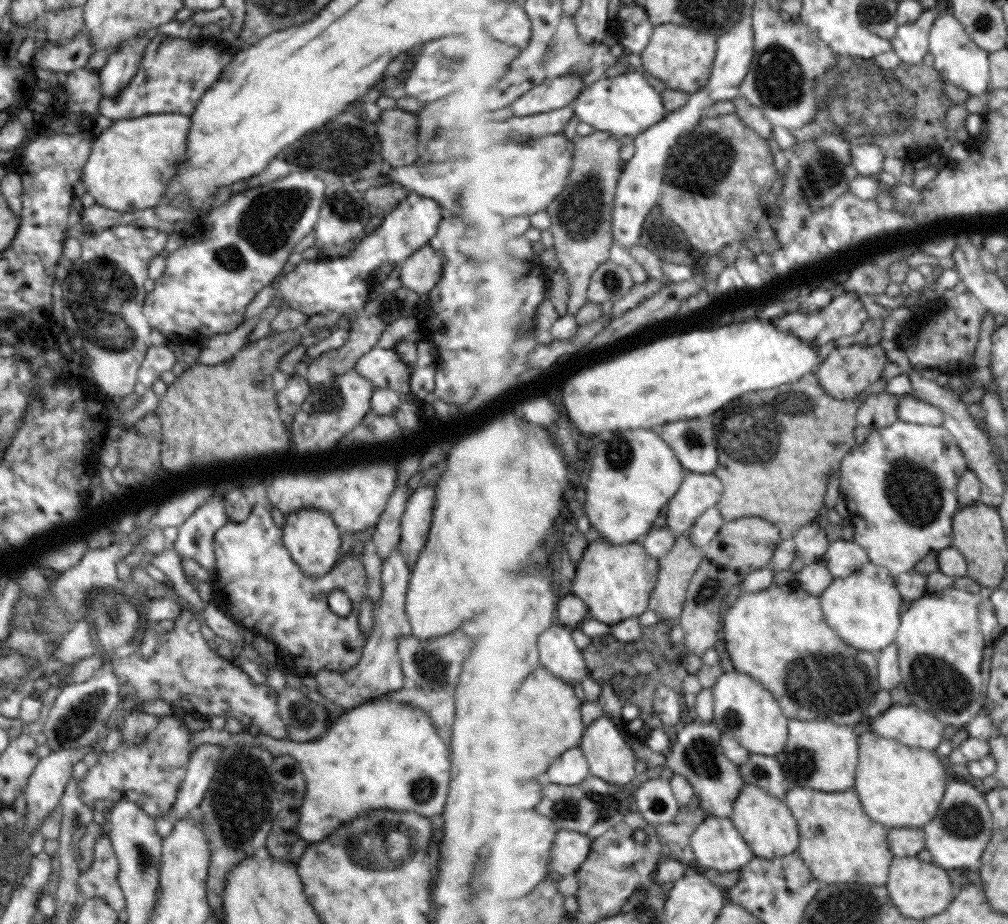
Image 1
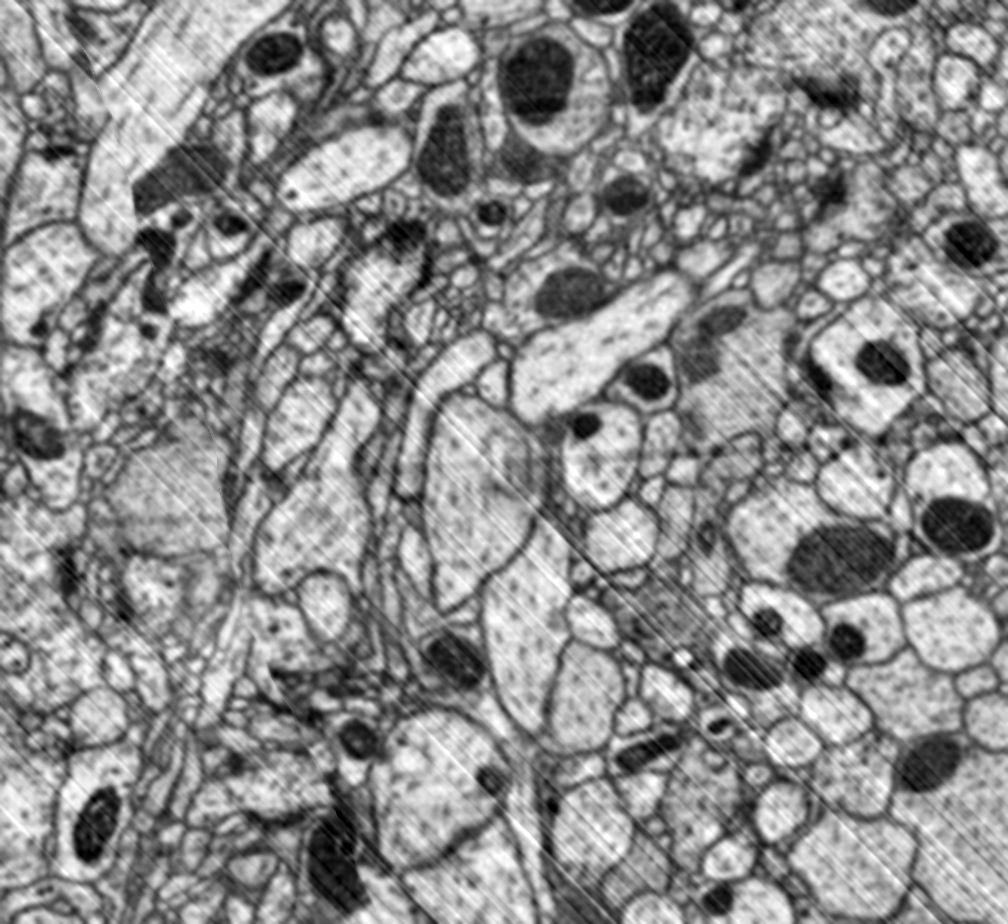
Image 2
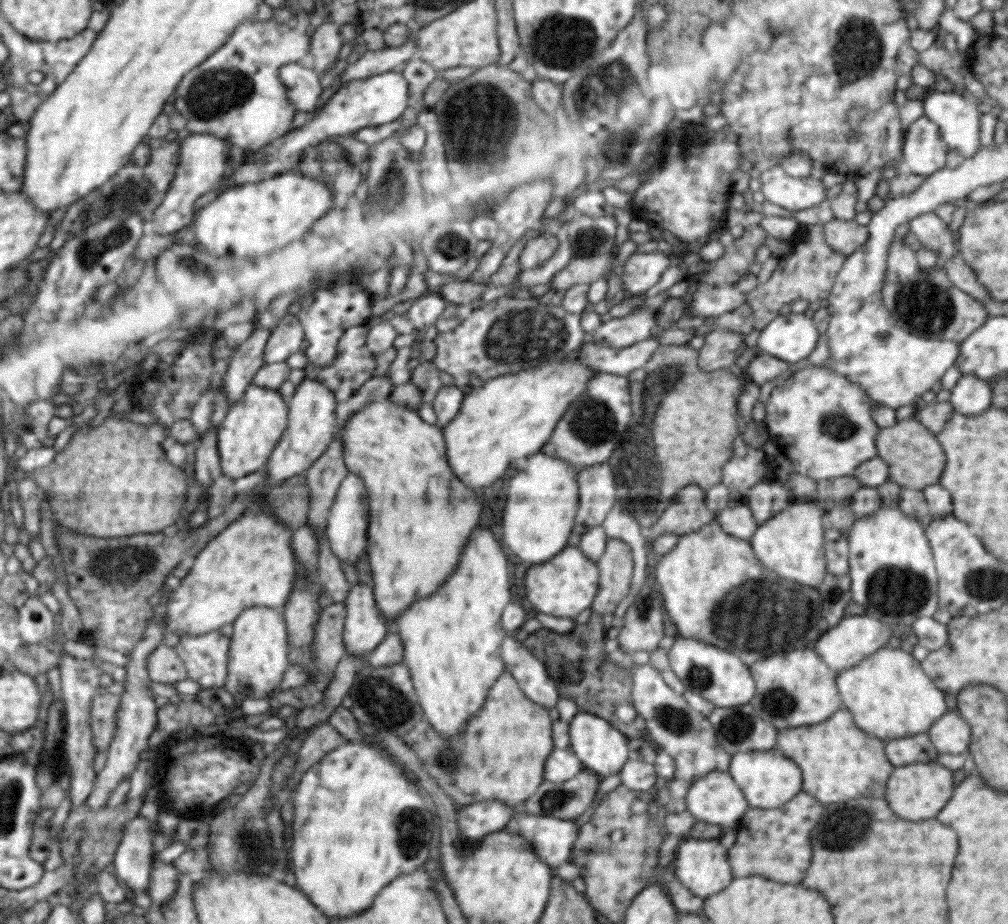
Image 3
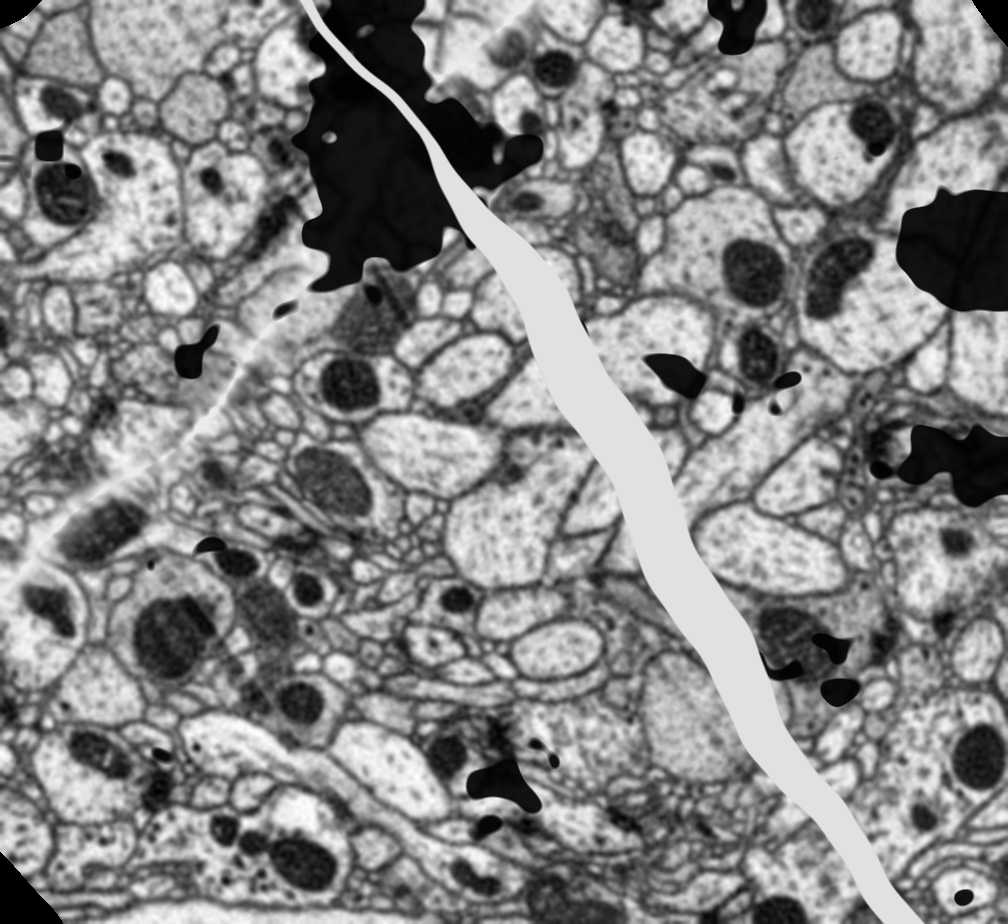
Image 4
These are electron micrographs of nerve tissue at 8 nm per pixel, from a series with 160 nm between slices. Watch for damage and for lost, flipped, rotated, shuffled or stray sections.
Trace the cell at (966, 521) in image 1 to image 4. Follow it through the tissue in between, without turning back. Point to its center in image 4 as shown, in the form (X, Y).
(198, 104)

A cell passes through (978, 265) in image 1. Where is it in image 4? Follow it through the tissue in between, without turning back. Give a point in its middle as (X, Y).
(52, 382)

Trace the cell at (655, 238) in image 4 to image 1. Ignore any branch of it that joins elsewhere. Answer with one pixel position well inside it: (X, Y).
(560, 654)

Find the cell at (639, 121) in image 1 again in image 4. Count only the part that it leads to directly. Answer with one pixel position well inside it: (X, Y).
(229, 745)

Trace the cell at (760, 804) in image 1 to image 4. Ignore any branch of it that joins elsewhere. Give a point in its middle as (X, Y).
(569, 6)

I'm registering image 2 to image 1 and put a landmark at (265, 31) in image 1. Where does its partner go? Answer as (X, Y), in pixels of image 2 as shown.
(104, 124)

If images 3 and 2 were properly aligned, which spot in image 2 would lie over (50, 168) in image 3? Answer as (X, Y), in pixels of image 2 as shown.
(120, 182)

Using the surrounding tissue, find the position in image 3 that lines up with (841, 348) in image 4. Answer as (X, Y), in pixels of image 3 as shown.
(335, 786)

